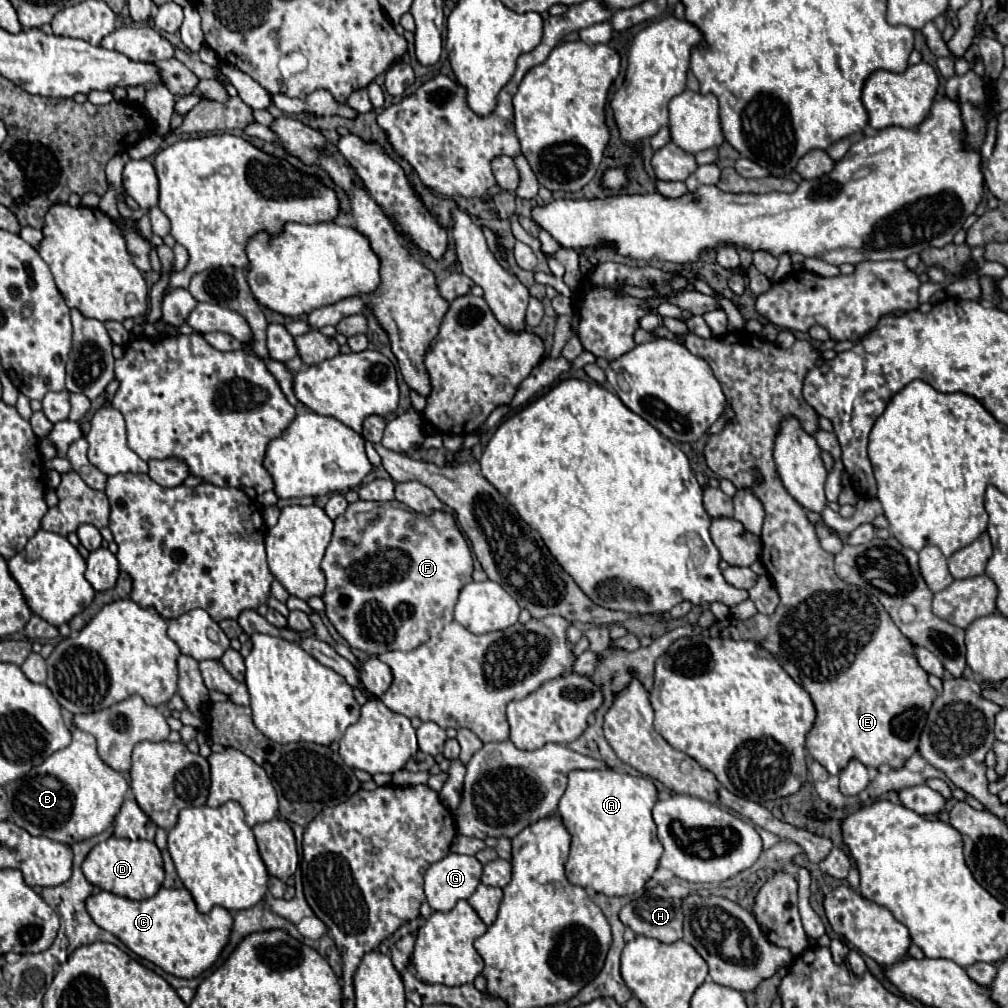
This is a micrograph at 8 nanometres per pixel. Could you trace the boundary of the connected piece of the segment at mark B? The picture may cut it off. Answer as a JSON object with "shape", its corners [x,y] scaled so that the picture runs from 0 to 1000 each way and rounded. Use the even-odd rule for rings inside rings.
{"shape":[[[72,725],[70,737],[55,745],[39,761],[5,779],[9,813],[29,828],[43,828],[59,836],[78,836],[104,824],[128,783],[124,771],[104,759],[94,743],[94,731],[84,725]]]}

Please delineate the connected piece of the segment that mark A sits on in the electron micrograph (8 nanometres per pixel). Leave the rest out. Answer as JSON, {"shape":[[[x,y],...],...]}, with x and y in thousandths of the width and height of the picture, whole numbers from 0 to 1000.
{"shape":[[[604,761],[588,765],[566,765],[563,769],[563,783],[555,793],[553,809],[566,828],[566,850],[563,852],[563,872],[574,880],[588,880],[598,888],[626,888],[648,870],[656,852],[656,836],[652,834],[650,816],[646,811],[652,797],[652,783],[646,773],[630,771],[624,767],[612,767]]]}

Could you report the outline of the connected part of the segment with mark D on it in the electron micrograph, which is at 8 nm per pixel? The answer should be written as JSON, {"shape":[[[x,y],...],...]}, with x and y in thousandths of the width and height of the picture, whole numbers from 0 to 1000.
{"shape":[[[108,830],[106,834],[94,838],[82,854],[82,868],[86,874],[102,884],[126,892],[148,892],[152,890],[162,876],[162,852],[160,844],[150,834],[128,834],[118,830]]]}

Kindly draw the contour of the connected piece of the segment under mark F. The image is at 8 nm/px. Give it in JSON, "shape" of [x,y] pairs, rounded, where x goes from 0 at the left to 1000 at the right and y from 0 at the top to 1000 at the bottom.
{"shape":[[[396,497],[348,499],[344,507],[332,515],[330,533],[318,559],[324,574],[322,590],[318,592],[324,614],[346,638],[346,642],[368,652],[374,652],[382,646],[410,646],[422,638],[428,632],[432,616],[449,616],[453,590],[461,578],[469,576],[467,545],[455,527],[451,513],[443,507],[418,511],[400,503],[402,501]]]}

